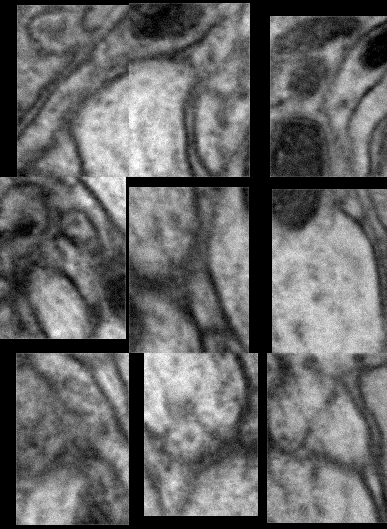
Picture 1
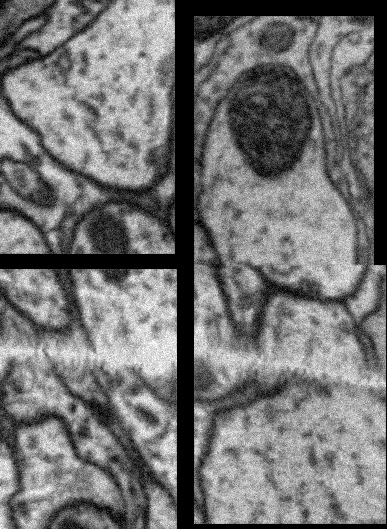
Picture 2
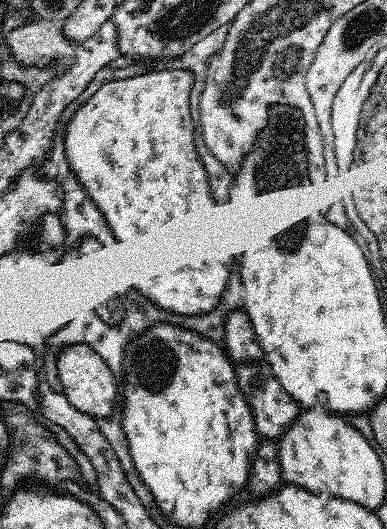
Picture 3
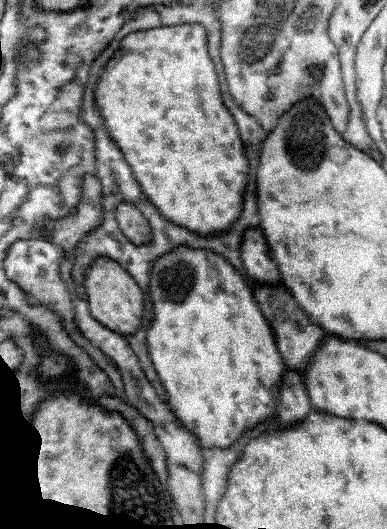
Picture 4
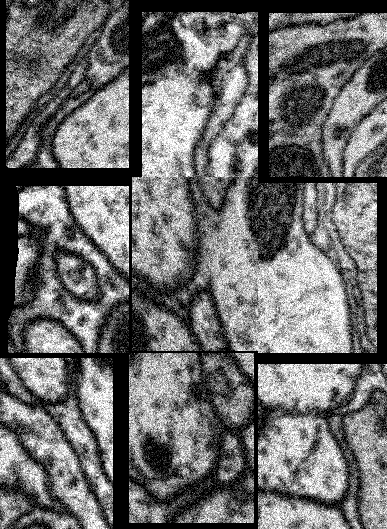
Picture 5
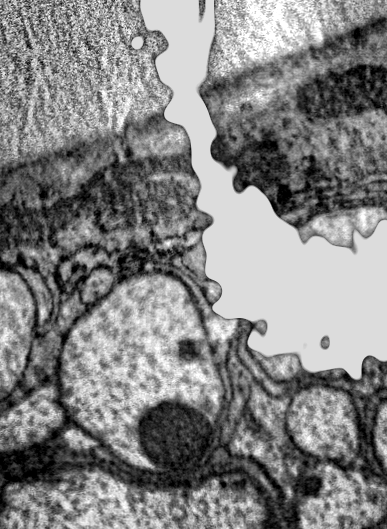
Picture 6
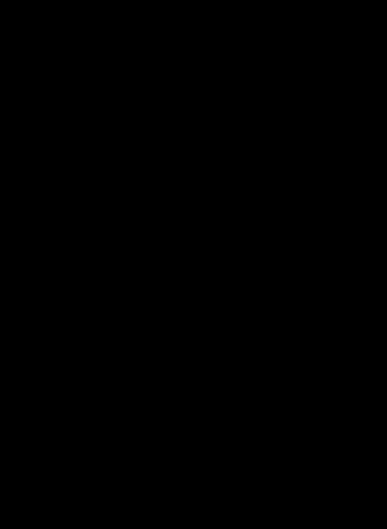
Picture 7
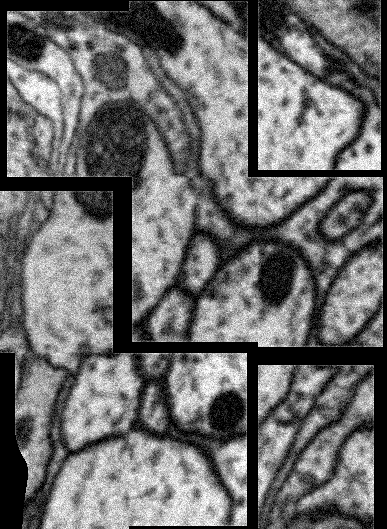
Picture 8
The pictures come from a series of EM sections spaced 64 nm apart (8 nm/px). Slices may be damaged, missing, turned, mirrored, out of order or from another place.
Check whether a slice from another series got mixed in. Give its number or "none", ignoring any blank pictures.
6

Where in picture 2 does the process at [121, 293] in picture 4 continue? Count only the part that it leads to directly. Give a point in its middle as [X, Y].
[16, 246]

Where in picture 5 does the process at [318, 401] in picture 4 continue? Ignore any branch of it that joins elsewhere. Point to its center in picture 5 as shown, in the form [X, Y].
[293, 453]

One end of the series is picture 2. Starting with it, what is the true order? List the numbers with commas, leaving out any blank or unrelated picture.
2, 8, 5, 1, 3, 4

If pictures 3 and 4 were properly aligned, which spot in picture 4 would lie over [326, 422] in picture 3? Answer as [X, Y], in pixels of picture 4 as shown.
[347, 339]

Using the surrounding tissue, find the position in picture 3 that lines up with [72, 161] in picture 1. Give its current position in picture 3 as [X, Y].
[60, 165]

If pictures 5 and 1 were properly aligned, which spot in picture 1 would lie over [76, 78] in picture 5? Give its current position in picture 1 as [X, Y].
[100, 54]

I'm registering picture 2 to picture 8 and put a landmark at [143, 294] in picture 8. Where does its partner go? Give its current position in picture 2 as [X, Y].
[270, 265]

